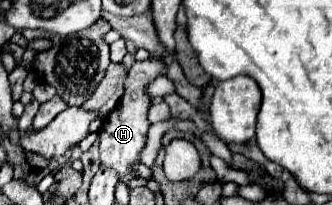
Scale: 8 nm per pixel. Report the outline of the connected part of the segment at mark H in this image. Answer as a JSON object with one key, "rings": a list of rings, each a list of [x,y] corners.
{"rings":[[[148,57],[146,61],[136,61],[128,73],[126,79],[126,93],[122,101],[118,103],[116,113],[104,119],[102,129],[100,129],[100,157],[102,165],[108,169],[114,169],[118,173],[118,179],[128,185],[132,179],[138,177],[134,171],[134,163],[140,163],[140,153],[146,147],[148,141],[148,109],[150,109],[150,95],[146,91],[148,83],[152,83],[156,77],[162,75],[162,61],[156,57]]]}

